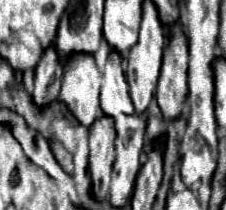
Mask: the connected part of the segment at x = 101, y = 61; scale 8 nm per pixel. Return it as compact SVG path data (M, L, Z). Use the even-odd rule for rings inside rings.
M101 40L101 44L99 44L97 52L95 52L95 54L91 54L91 56L93 56L93 60L95 60L95 66L97 66L97 70L101 72L101 90L103 90L103 82L105 82L105 80L103 80L103 72L107 70L105 66L107 66L107 60L111 52L115 52L115 50L111 50L105 40Z

